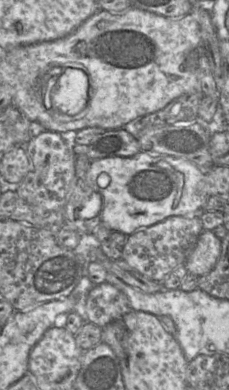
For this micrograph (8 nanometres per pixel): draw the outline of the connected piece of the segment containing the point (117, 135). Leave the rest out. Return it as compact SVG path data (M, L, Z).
M125 129L105 130L95 136L89 146L74 143L75 154L85 154L90 160L107 157L132 157L141 151L137 137Z

